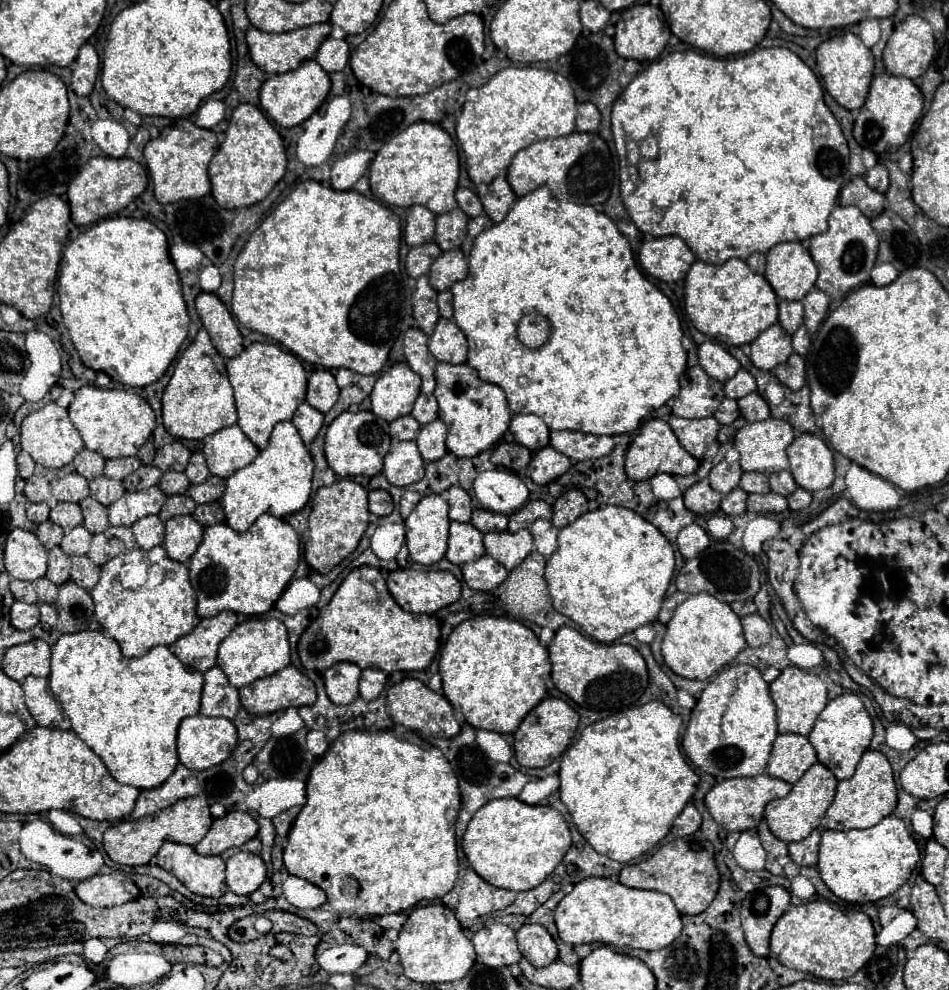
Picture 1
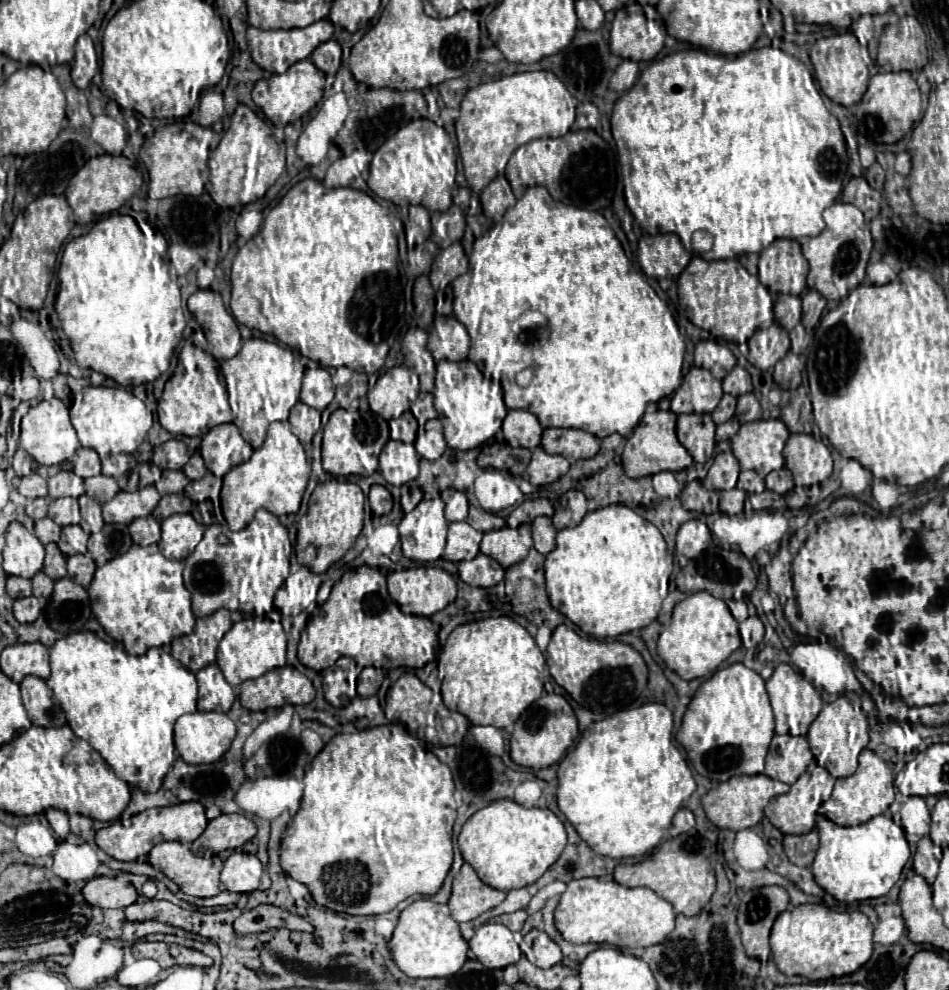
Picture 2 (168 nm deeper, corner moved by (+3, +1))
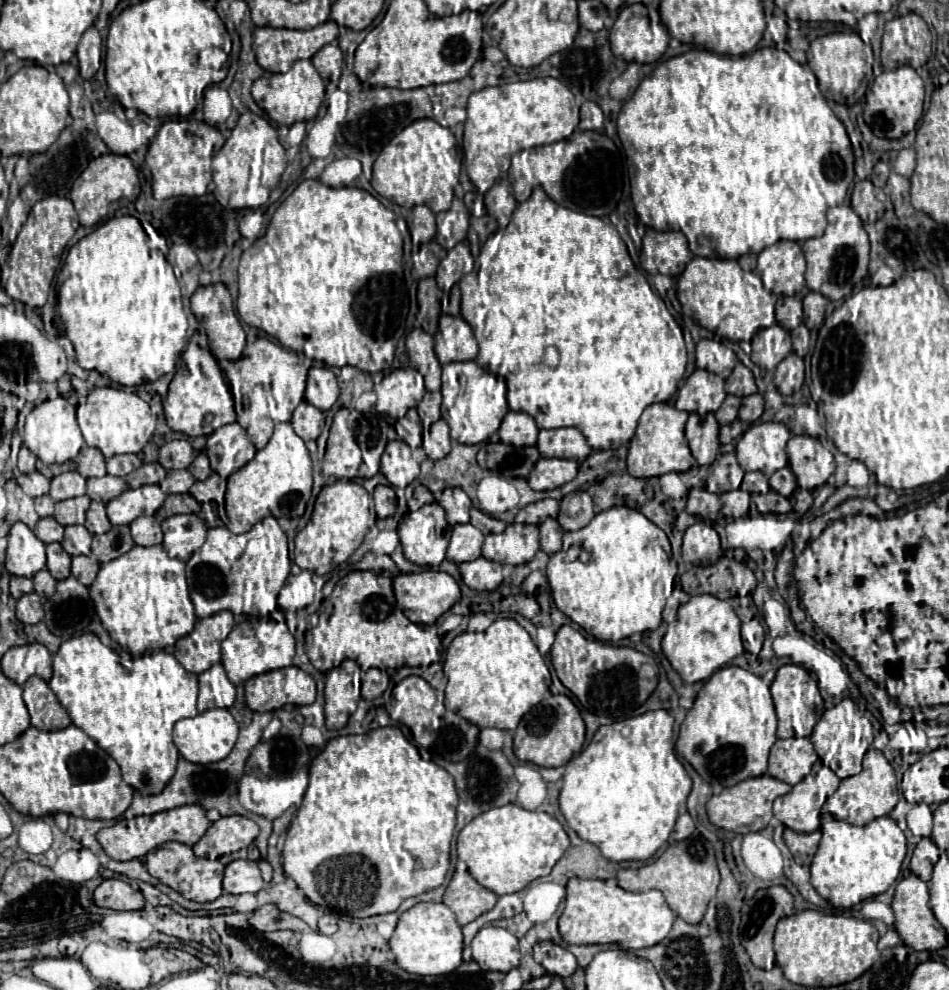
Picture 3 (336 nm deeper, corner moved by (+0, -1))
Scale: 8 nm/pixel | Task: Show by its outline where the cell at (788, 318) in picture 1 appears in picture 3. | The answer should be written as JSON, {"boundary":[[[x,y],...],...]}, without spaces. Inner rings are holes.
{"boundary":[[[781,296],[775,304],[775,318],[777,324],[783,326],[785,330],[793,330],[801,324],[801,316],[803,316],[803,308],[801,308],[801,300],[795,296]]]}

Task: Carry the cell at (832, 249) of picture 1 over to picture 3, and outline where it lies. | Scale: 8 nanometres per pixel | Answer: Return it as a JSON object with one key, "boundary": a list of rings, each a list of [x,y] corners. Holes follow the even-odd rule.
{"boundary":[[[835,206],[827,212],[827,230],[819,238],[809,238],[803,244],[807,272],[805,282],[809,290],[821,292],[829,300],[841,300],[851,296],[853,286],[857,286],[867,276],[869,264],[869,238],[863,230],[861,218],[851,206]]]}

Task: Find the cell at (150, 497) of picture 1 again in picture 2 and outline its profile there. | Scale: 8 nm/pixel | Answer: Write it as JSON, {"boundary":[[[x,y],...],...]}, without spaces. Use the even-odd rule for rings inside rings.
{"boundary":[[[154,486],[136,492],[118,492],[102,506],[102,516],[106,524],[130,524],[136,518],[150,516],[158,502],[160,494]]]}

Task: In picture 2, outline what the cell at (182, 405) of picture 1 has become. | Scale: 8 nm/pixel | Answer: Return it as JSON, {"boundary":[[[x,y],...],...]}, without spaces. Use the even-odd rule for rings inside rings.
{"boundary":[[[192,334],[186,340],[178,358],[178,366],[172,378],[166,382],[162,398],[158,400],[158,420],[172,436],[204,436],[214,426],[232,422],[228,392],[218,370],[218,362],[208,352],[194,346],[192,340],[204,340],[204,336]]]}

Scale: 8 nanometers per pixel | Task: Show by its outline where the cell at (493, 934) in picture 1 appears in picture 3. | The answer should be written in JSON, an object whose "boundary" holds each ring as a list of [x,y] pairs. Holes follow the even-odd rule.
{"boundary":[[[485,926],[471,942],[472,959],[485,972],[509,972],[521,962],[517,938],[505,928]]]}

